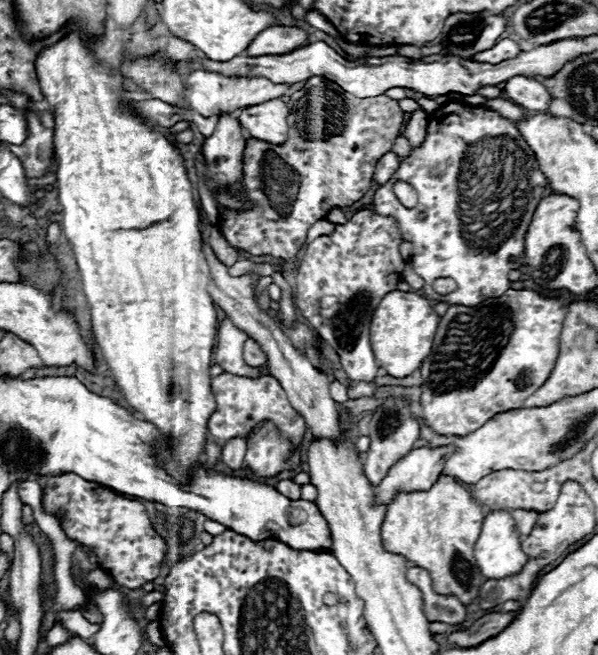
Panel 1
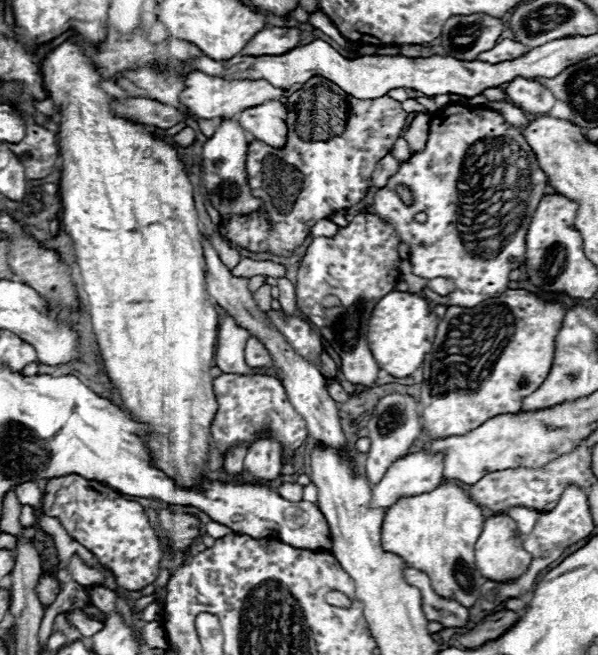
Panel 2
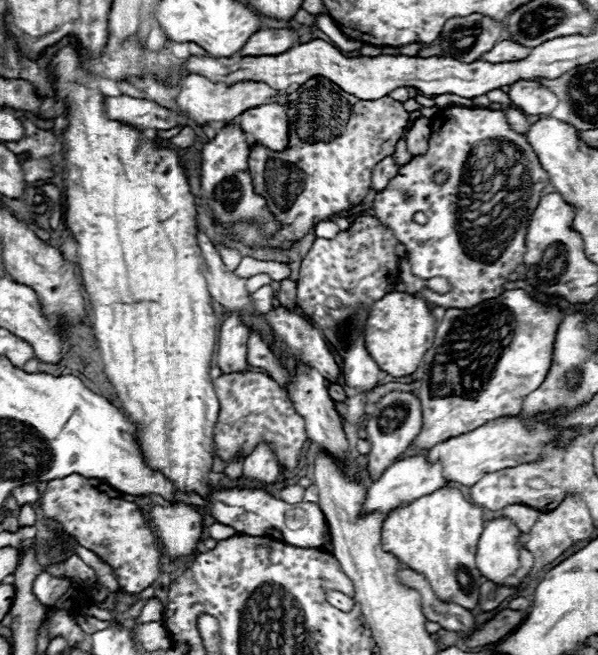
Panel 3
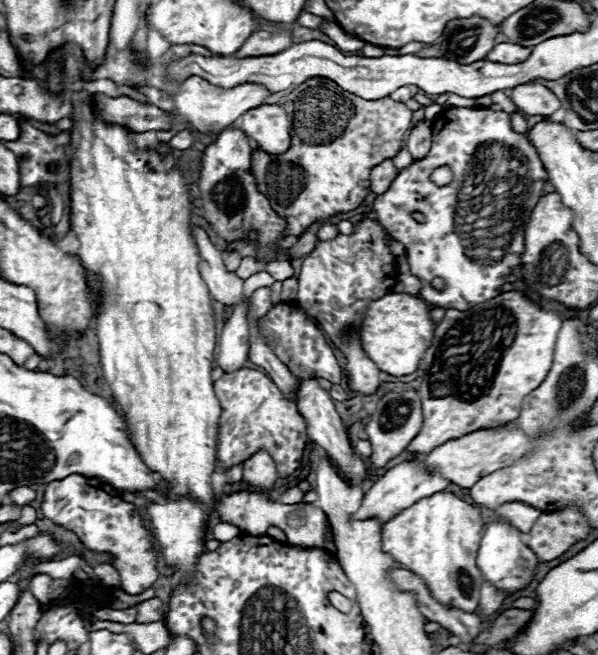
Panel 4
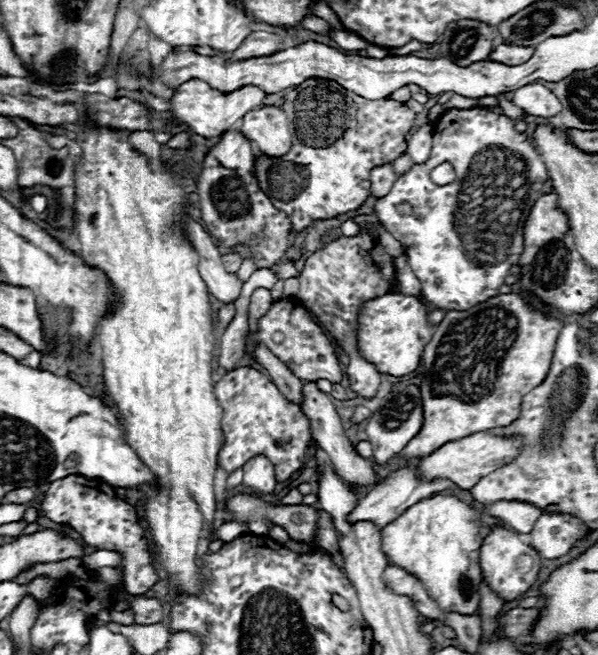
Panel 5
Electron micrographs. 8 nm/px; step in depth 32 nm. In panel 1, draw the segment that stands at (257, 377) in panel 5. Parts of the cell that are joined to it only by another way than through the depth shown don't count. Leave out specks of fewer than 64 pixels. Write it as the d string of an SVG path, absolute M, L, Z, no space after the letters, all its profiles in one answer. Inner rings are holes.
M222 372L220 376L214 376L210 380L210 388L216 398L216 410L208 418L208 432L220 446L222 446L222 442L226 442L232 436L246 438L248 432L264 420L274 422L274 426L280 428L296 446L302 442L302 436L306 432L304 418L292 408L292 404L288 402L288 398L276 378L262 376L262 378L252 380L252 378L242 378L236 374Z

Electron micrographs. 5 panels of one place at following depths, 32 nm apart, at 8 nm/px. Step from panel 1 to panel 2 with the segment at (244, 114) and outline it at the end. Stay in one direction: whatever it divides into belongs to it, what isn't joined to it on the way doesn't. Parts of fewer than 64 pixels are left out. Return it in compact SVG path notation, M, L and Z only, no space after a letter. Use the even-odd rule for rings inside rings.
M278 100L264 102L262 106L252 106L240 112L238 122L244 130L248 130L256 140L262 140L274 148L282 148L286 144L286 106Z

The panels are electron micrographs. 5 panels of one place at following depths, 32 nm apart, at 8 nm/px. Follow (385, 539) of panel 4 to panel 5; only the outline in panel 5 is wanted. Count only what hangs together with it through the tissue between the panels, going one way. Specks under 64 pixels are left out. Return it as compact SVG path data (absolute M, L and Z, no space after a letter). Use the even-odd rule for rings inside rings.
M434 494L430 498L424 498L382 528L382 552L392 560L392 564L418 576L426 586L428 594L444 610L458 610L460 614L474 614L478 610L478 600L480 600L478 590L480 590L480 582L484 582L478 566L480 546L482 546L482 536L480 536L478 510L464 504L452 494Z

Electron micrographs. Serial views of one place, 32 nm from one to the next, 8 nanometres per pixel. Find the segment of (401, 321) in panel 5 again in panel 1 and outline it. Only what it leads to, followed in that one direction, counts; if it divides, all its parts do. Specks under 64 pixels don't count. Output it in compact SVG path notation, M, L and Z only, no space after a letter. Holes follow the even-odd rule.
M400 290L386 294L386 298L382 298L378 308L374 310L370 322L370 344L378 366L388 370L388 374L394 378L404 378L412 374L430 354L438 322L440 316L432 310L432 304L426 298L414 292Z

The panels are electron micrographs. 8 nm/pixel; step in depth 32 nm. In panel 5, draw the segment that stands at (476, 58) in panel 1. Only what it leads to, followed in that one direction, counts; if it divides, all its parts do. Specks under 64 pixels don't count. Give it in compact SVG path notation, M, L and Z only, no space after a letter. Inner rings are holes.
M500 44L490 52L490 60L492 62L502 62L508 66L514 66L518 62L526 62L526 58L530 58L534 54L532 46L514 46L514 44Z

